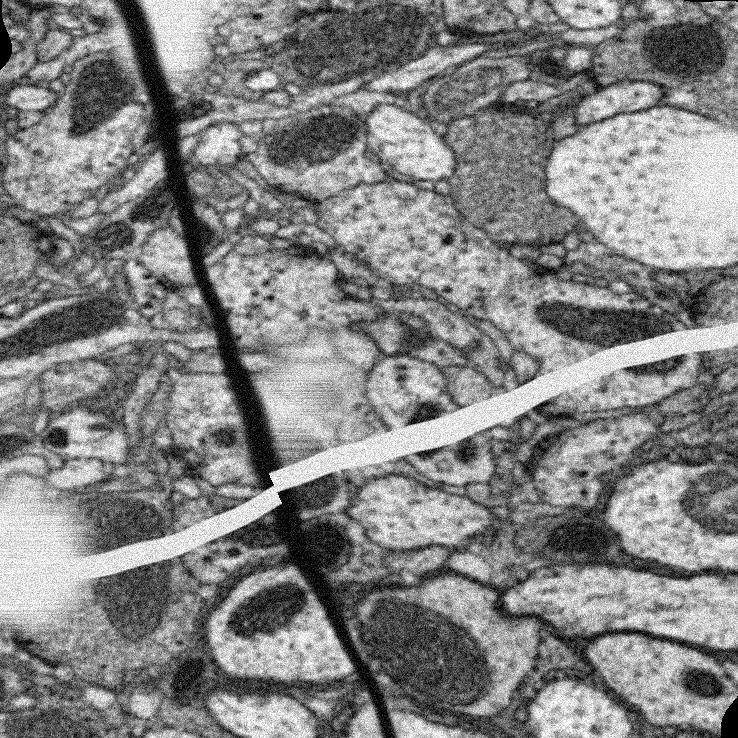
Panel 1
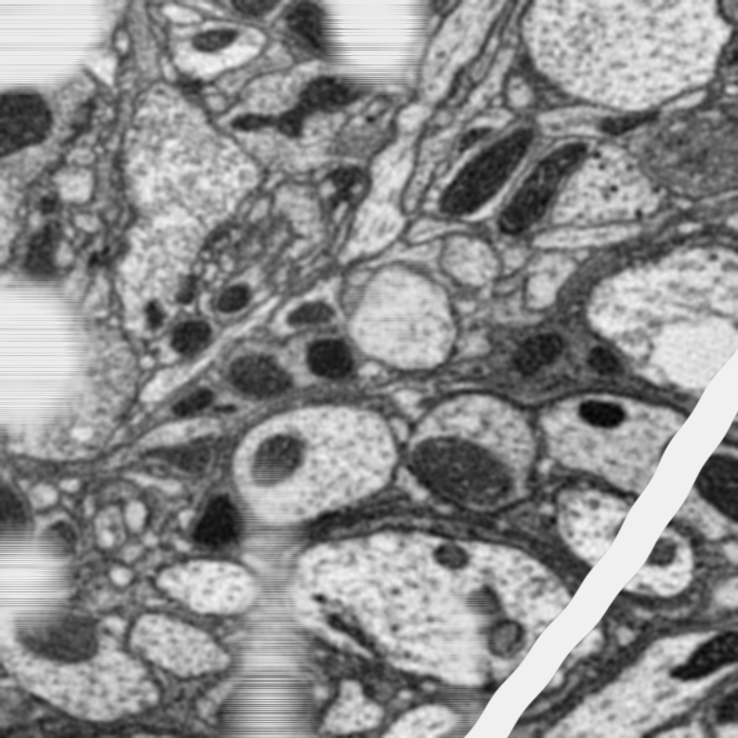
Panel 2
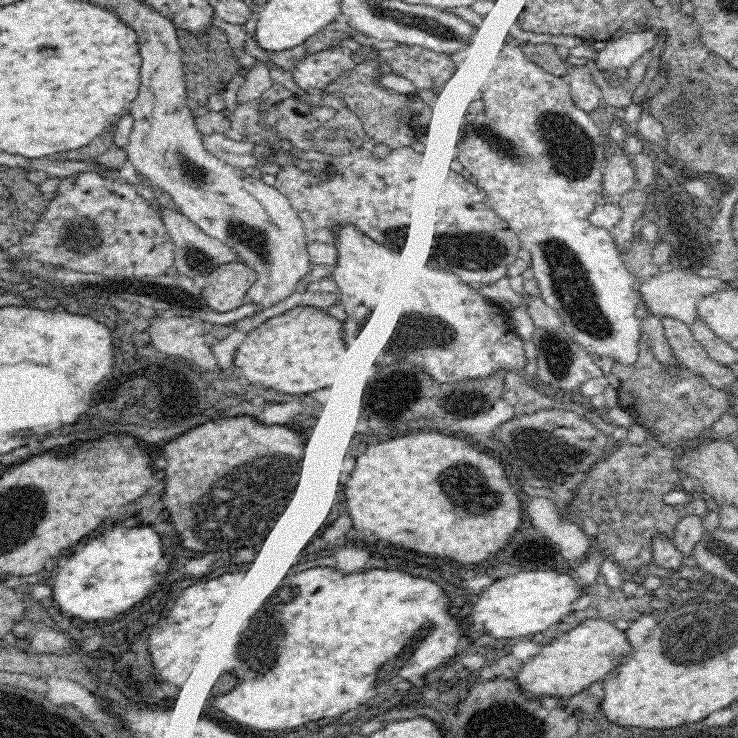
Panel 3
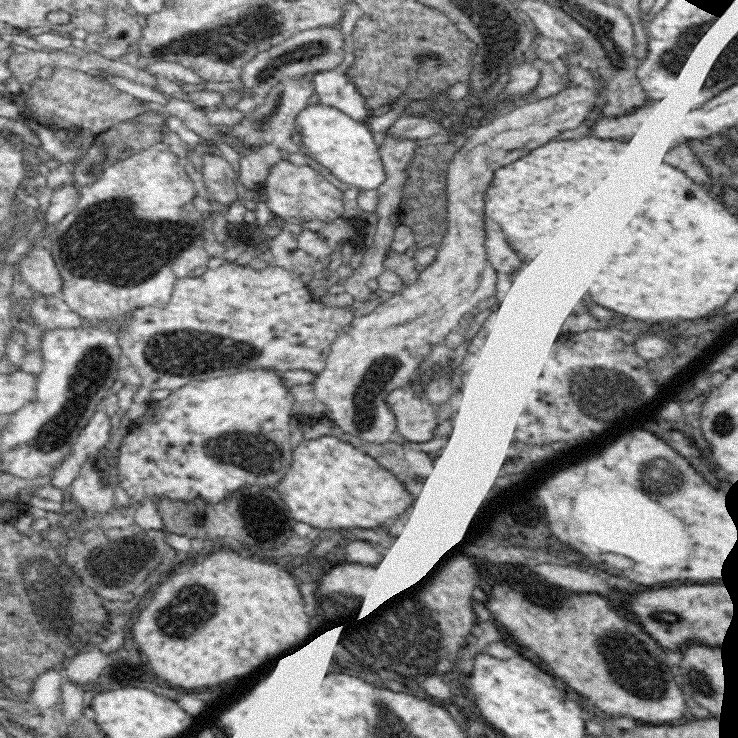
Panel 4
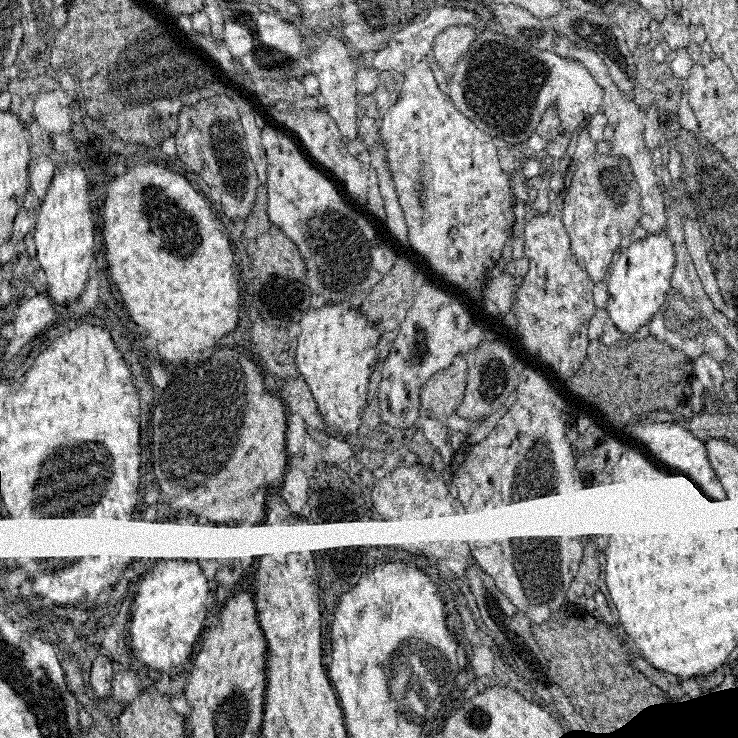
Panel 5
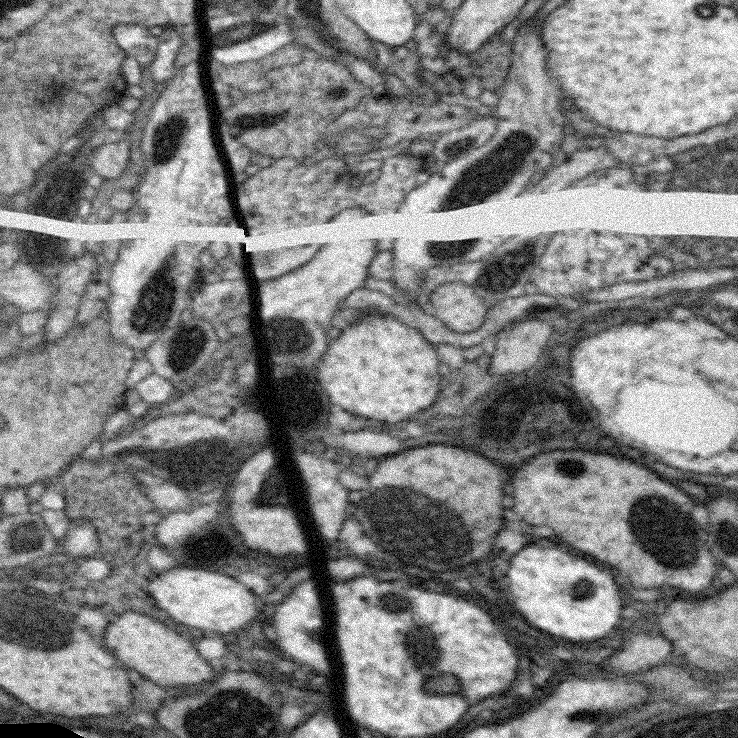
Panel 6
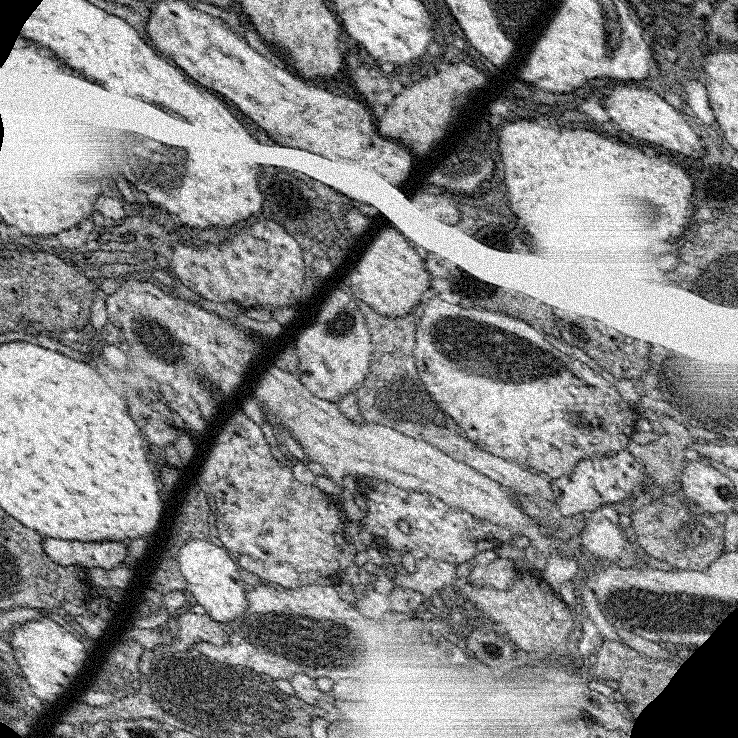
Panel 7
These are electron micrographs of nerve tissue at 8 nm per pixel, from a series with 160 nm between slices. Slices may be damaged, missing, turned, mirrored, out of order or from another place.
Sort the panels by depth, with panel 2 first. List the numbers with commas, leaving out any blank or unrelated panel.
2, 6, 3, 4, 5, 1, 7

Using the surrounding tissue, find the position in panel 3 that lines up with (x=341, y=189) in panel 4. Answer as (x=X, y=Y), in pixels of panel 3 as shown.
(x=295, y=65)

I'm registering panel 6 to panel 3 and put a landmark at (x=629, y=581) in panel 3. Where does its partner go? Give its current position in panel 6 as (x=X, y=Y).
(x=107, y=584)

